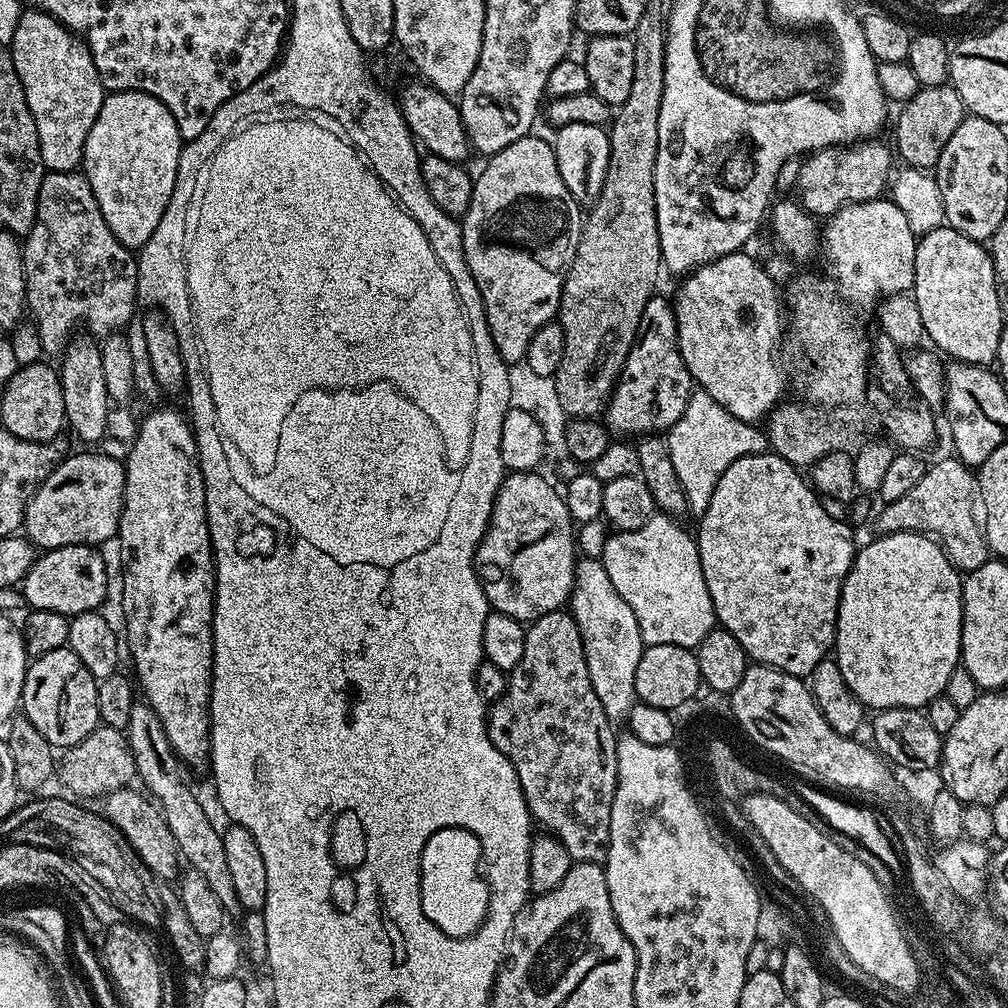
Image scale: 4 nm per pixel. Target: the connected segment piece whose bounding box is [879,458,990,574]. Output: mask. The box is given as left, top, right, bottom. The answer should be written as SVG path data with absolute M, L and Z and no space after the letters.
M958 459L940 460L937 464L929 463L924 469L918 486L913 486L907 494L902 494L898 502L884 504L884 513L880 516L881 533L889 532L922 532L937 541L950 562L961 573L967 574L978 570L990 558L986 542L986 506L982 502L982 490L977 473Z

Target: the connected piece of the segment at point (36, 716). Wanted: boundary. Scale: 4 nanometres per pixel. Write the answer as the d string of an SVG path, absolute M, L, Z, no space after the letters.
M66 646L50 650L50 654L42 654L29 663L20 695L23 715L41 731L53 749L73 748L100 724L97 683L90 670L78 662L78 654Z

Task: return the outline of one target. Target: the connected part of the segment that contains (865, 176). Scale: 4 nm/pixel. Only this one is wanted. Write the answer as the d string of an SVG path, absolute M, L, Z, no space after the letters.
M860 142L855 146L841 146L838 148L824 148L820 152L811 153L803 161L800 168L800 193L798 199L800 204L811 216L827 218L833 216L837 210L848 204L857 204L867 200L878 200L885 195L890 184L890 173L894 152L891 147L877 142Z

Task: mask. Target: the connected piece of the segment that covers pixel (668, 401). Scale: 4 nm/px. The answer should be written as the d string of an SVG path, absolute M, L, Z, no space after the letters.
M657 294L646 302L636 342L620 372L620 379L608 397L606 427L620 438L641 438L649 434L667 433L682 418L686 402L692 397L694 381L680 353L676 310L671 299Z

